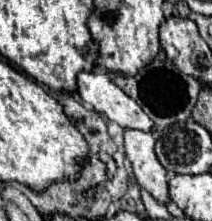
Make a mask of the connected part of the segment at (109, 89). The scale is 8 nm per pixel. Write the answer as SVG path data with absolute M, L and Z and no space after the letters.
M99 71L79 73L77 77L79 97L93 107L95 111L107 115L107 119L119 123L123 129L139 129L139 131L153 131L153 121L149 115L125 95L107 75Z

